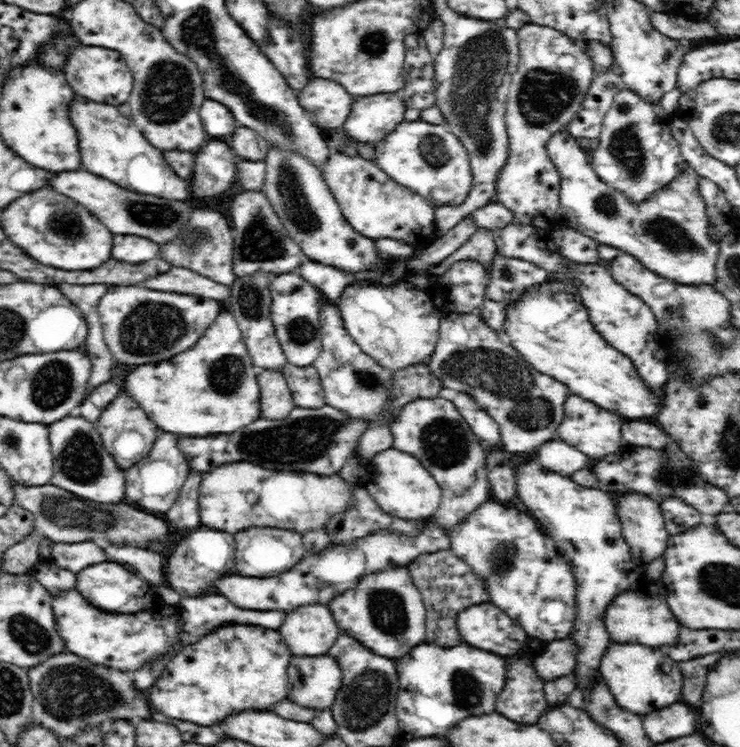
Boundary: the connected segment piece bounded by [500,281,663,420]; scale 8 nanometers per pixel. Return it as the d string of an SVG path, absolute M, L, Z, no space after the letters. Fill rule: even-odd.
M546 281L538 288L531 289L508 312L506 335L500 336L507 344L515 347L534 369L563 382L571 393L580 395L614 414L626 416L626 420L659 416L663 408L658 392L644 382L630 357L614 349L596 332L588 316L585 306L576 302L576 294L572 294L568 286L556 286L556 281Z

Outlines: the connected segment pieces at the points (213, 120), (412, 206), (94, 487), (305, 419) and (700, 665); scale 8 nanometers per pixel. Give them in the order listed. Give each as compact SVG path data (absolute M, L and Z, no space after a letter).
M206 99L200 108L203 130L210 136L226 136L232 134L238 126L232 111L224 103L216 99Z
M332 152L321 166L323 178L339 203L344 218L360 234L372 240L392 238L414 248L424 250L437 239L435 207L427 199L397 184L372 160Z
M71 414L49 426L49 441L54 459L50 485L67 490L100 504L124 502L126 494L125 470L106 450L95 423L86 417L74 418Z
M324 405L319 409L294 407L283 419L264 419L252 422L244 432L218 434L208 438L184 438L184 454L194 470L208 472L224 462L252 462L272 471L313 471L319 475L341 472L348 458L356 456L357 441L365 430L360 420L353 420L341 410Z
M724 653L708 654L704 657L694 658L679 663L683 677L683 690L681 702L698 706L701 702L704 688L706 688L706 676L714 670L718 660L724 658Z

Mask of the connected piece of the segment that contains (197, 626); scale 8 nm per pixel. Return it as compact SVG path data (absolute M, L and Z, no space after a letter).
M193 596L182 597L176 605L180 611L182 618L182 626L186 627L186 632L182 634L183 646L194 644L202 638L213 632L216 628L224 626L224 624L254 624L254 626L264 626L264 628L280 628L284 622L284 612L280 610L242 610L238 606L234 606L232 602L228 602L222 596Z

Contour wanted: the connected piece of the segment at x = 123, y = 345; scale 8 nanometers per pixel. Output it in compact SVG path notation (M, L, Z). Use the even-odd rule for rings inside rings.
M114 286L110 288L98 306L104 341L114 358L122 364L156 363L172 358L193 347L204 331L221 314L217 300L190 294L158 292L138 286Z

